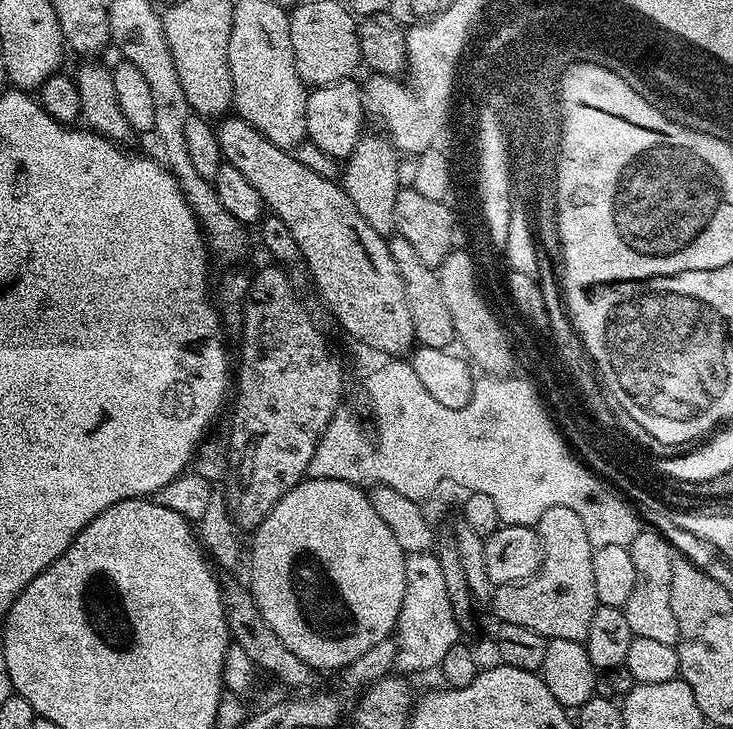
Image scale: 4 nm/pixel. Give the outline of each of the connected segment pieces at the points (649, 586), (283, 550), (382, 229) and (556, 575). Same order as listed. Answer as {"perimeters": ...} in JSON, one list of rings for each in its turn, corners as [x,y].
{"perimeters":[[[[641,530],[638,538],[634,538],[634,542],[628,545],[628,549],[630,558],[634,558],[634,590],[624,603],[623,610],[632,635],[675,645],[680,640],[680,631],[678,618],[674,618],[674,610],[670,607],[674,549],[668,545],[666,537],[648,530]]],[[[305,478],[300,483],[295,484],[285,496],[277,502],[274,510],[266,514],[266,518],[254,530],[256,536],[250,544],[250,560],[252,556],[252,580],[250,587],[252,597],[256,600],[258,610],[262,610],[262,618],[270,622],[270,630],[286,642],[286,650],[294,650],[302,662],[306,662],[309,669],[316,668],[337,668],[343,670],[354,662],[354,658],[359,658],[361,654],[366,654],[370,646],[378,646],[378,642],[389,639],[395,633],[396,619],[402,610],[402,594],[406,590],[406,566],[404,565],[405,552],[402,546],[398,546],[398,538],[390,534],[390,526],[378,518],[378,510],[368,500],[368,492],[363,487],[355,484],[347,484],[344,480],[314,480]]],[[[383,134],[376,136],[361,135],[358,146],[349,154],[342,164],[342,187],[344,193],[354,202],[354,210],[378,230],[378,234],[388,238],[394,232],[394,198],[400,193],[398,182],[398,162],[401,157],[392,141]]],[[[550,506],[546,514],[534,525],[535,532],[540,538],[543,548],[543,560],[535,575],[523,582],[506,584],[497,587],[490,597],[492,612],[502,624],[526,626],[526,630],[534,630],[548,640],[566,638],[583,642],[590,634],[590,621],[594,619],[594,610],[598,606],[594,594],[594,558],[590,534],[586,534],[586,526],[582,526],[582,518],[574,514],[566,506]]]]}

